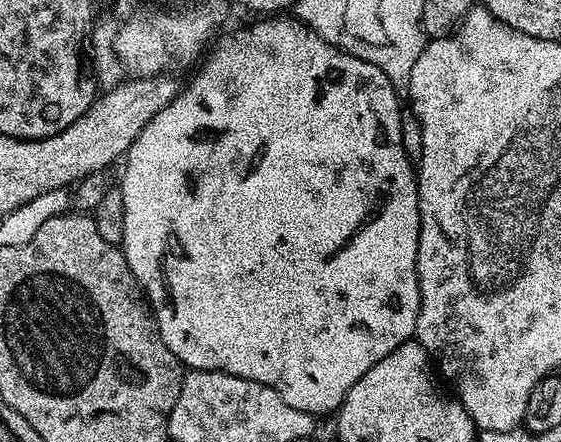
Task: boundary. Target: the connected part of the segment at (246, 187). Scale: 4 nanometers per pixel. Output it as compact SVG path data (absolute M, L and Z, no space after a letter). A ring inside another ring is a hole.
M265 16L265 17L262 17L262 18L265 18L265 19L263 19L263 20L262 20L262 22L253 22L253 23L251 23L251 24L250 24L250 26L245 26L245 27L243 27L243 28L242 28L242 30L237 30L237 31L235 31L235 32L234 32L234 34L229 34L229 35L227 35L227 36L226 36L226 38L225 38L225 39L223 39L223 40L222 40L222 42L221 42L221 43L219 43L219 44L218 44L218 46L217 46L217 47L215 47L215 46L216 46L216 45L214 45L214 46L213 46L213 47L212 47L212 50L213 50L213 49L214 49L214 50L213 50L213 55L211 55L211 56L210 56L210 58L209 58L209 59L207 59L207 60L206 60L206 62L205 62L205 67L203 67L203 68L202 68L202 70L201 70L201 71L199 71L199 72L198 72L198 74L197 74L197 79L195 79L195 80L194 80L194 82L193 82L193 83L191 83L191 84L190 84L190 86L189 86L189 87L187 87L187 88L186 88L186 90L185 90L185 87L184 87L184 89L182 89L182 90L181 90L181 91L180 91L180 92L178 92L178 94L177 94L177 95L176 95L176 96L175 96L175 100L174 100L174 101L173 101L173 102L172 102L172 103L171 103L171 104L167 104L167 108L163 108L163 112L159 112L159 113L158 113L158 114L156 114L156 115L155 115L155 116L154 116L154 117L153 117L153 118L152 118L152 119L151 119L151 120L150 120L150 122L149 122L149 123L148 123L148 124L147 124L147 128L143 128L143 132L139 132L139 136L138 136L138 137L137 137L137 139L135 139L135 140L134 140L134 141L133 141L133 143L132 143L132 144L131 144L131 148L130 148L130 149L129 149L129 152L128 152L128 155L127 155L127 157L126 157L126 158L125 158L125 159L124 159L124 162L125 162L125 161L126 161L126 162L125 162L125 175L123 175L123 176L122 176L122 178L121 178L121 183L119 183L119 189L120 189L120 191L121 191L121 195L122 195L122 196L123 196L123 240L122 240L122 241L121 241L121 245L120 245L120 247L121 247L121 249L122 249L122 250L124 250L124 252L125 252L125 259L126 259L126 260L127 260L127 264L128 264L128 265L129 265L129 267L130 267L130 268L131 268L131 272L132 272L132 273L133 273L133 275L135 275L135 276L136 276L136 277L137 277L137 283L139 283L139 284L140 284L140 285L141 285L141 289L142 289L142 290L144 290L144 292L145 292L145 297L146 297L146 299L147 299L147 301L148 301L148 303L149 303L149 305L150 305L150 307L151 307L151 309L152 309L152 311L153 311L153 313L154 313L154 315L155 315L155 317L156 317L156 320L157 320L157 327L158 327L158 328L159 328L159 332L160 332L160 333L161 333L161 338L162 338L162 339L163 339L163 340L164 340L164 342L165 342L165 343L166 343L166 344L167 344L167 348L171 348L171 352L175 352L175 356L176 356L176 357L177 357L177 358L178 358L178 359L179 359L179 360L180 360L180 362L181 362L181 364L182 364L182 366L184 366L184 367L186 367L186 368L188 368L188 369L189 369L189 370L222 370L222 372L224 372L224 373L225 373L225 374L230 374L230 375L231 375L231 376L239 376L239 377L240 377L240 378L242 378L242 379L243 379L243 380L255 380L255 381L256 381L256 382L258 382L258 383L259 383L259 384L263 384L263 385L264 385L264 386L266 386L266 387L267 387L267 388L271 388L271 389L272 389L272 390L274 390L274 391L275 391L275 392L279 392L279 396L283 396L283 400L287 400L287 404L291 404L291 408L299 408L299 412L307 412L307 413L308 413L308 414L312 414L312 415L314 415L314 416L320 416L320 414L329 414L329 413L330 413L330 414L329 414L329 415L332 415L332 414L333 414L333 413L334 413L334 412L336 412L336 411L338 411L338 410L340 410L340 409L341 409L341 405L342 405L342 404L343 404L343 400L344 400L344 399L345 399L345 397L346 397L346 396L347 396L347 392L351 392L351 388L352 388L352 387L353 387L353 386L354 386L354 384L356 384L356 383L357 383L357 382L358 382L358 381L359 381L359 379L360 379L360 378L362 378L362 376L364 376L364 374L365 374L365 373L366 373L366 372L368 372L368 371L369 371L369 370L370 370L370 369L371 369L371 368L375 368L375 364L379 364L379 360L383 360L383 356L387 356L387 355L388 355L388 354L390 354L390 353L391 353L391 352L395 352L395 348L399 348L399 344L403 344L403 343L404 343L404 342L407 342L407 341L410 341L410 339L412 339L412 338L413 338L413 337L414 337L414 335L416 335L416 332L417 332L417 317L418 317L418 316L419 316L419 308L420 308L420 307L421 307L421 289L420 289L420 288L419 288L419 280L418 280L418 279L417 279L417 249L418 249L418 248L419 248L419 228L420 228L420 227L421 227L421 217L420 217L420 216L419 216L419 200L418 200L418 199L417 199L417 176L416 176L416 173L415 173L415 166L414 166L414 163L413 163L413 162L412 162L412 161L411 161L411 160L410 160L410 159L409 159L409 157L408 157L408 156L407 156L407 152L406 152L406 151L405 151L405 149L404 149L404 148L403 148L403 136L402 136L402 135L401 135L401 111L402 111L402 109L403 109L403 106L402 106L402 103L401 103L401 104L399 104L399 103L397 103L397 98L399 98L399 94L398 94L398 91L396 91L396 90L394 90L394 88L393 88L393 85L392 85L392 84L391 84L391 80L387 80L387 76L386 76L386 75L385 75L385 73L384 73L384 72L383 72L383 71L381 71L381 70L380 70L380 69L379 69L379 68L375 68L375 64L371 64L371 63L370 63L370 62L368 62L368 61L367 61L367 60L359 60L359 59L358 59L358 58L356 58L356 57L355 57L355 55L354 55L354 54L347 54L347 53L344 53L344 52L342 52L342 51L340 51L340 50L338 50L338 49L337 49L337 47L336 47L336 46L332 46L332 45L331 45L331 44L330 44L330 43L329 43L329 42L324 42L324 41L323 41L323 39L321 39L321 38L320 38L320 36L319 36L319 35L318 35L318 34L317 34L317 33L315 33L315 31L314 31L314 30L312 30L312 28L311 28L311 27L310 27L310 26L304 26L304 25L303 25L303 23L302 23L302 22L300 22L300 20L298 20L298 19L297 19L297 17L295 17L295 16Z

